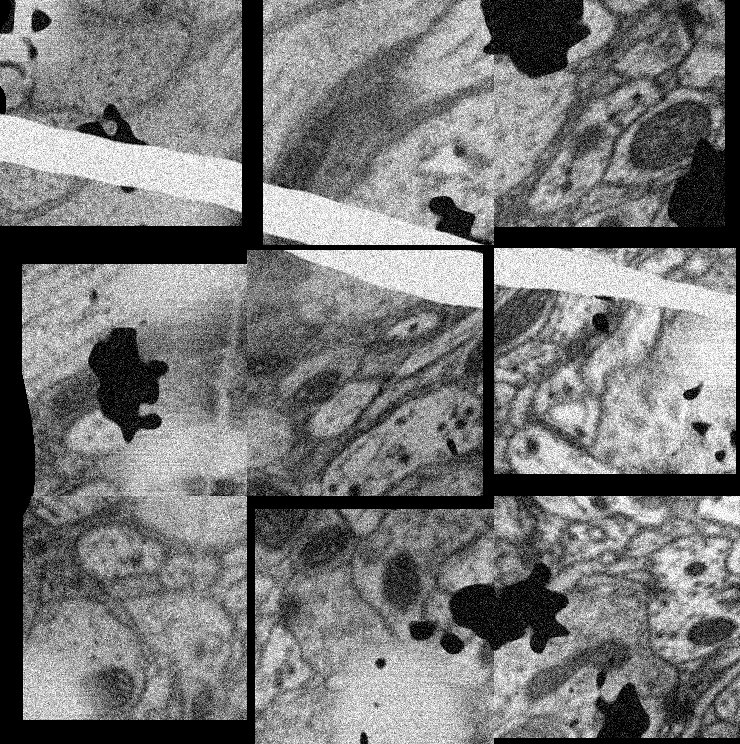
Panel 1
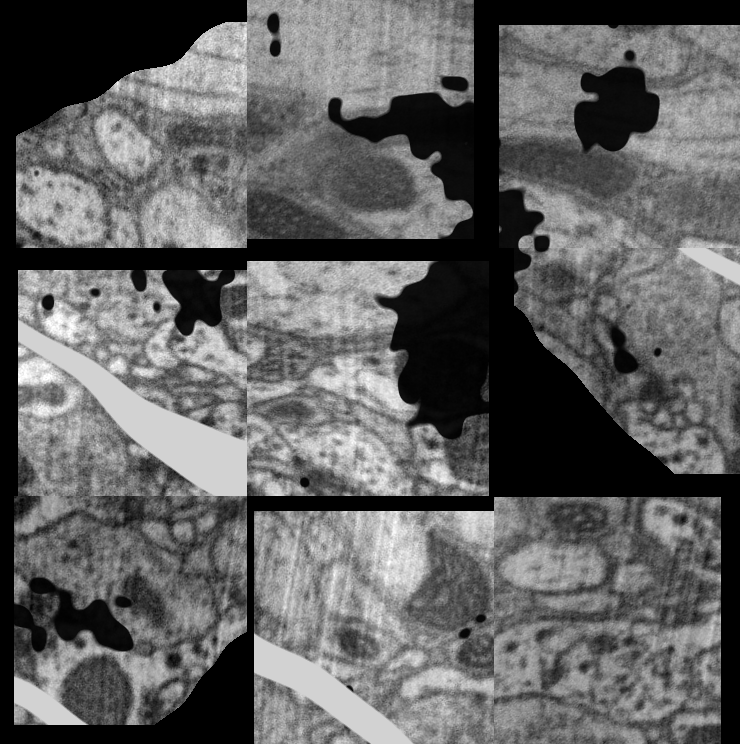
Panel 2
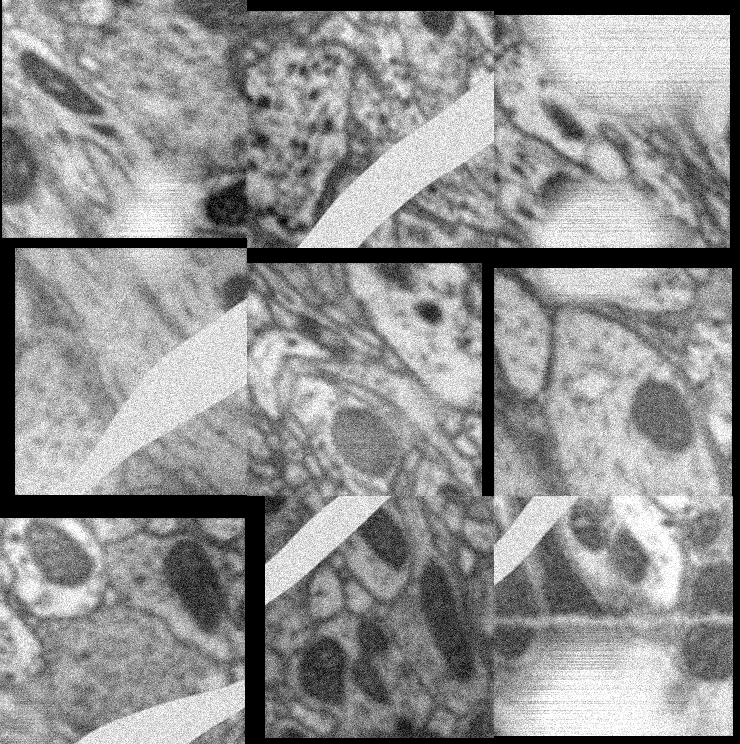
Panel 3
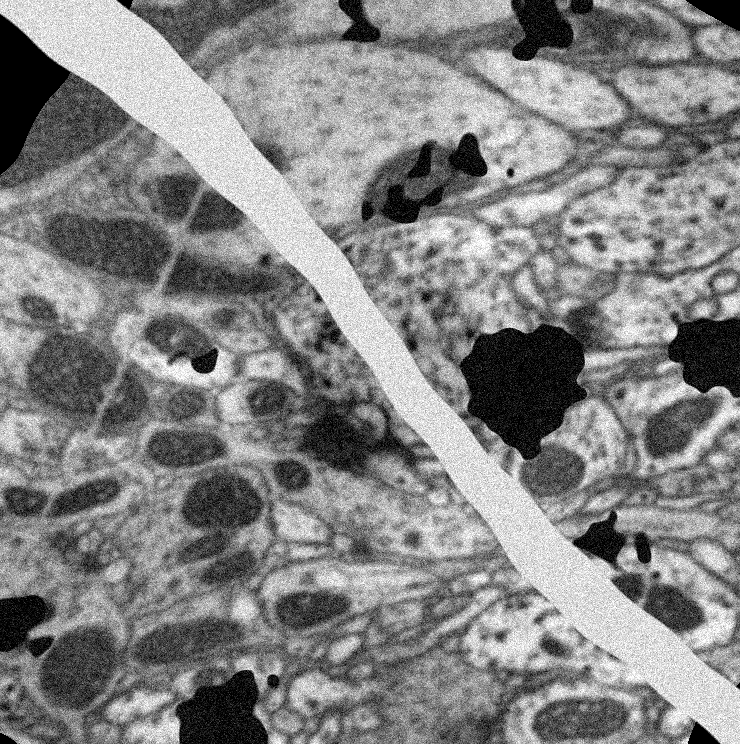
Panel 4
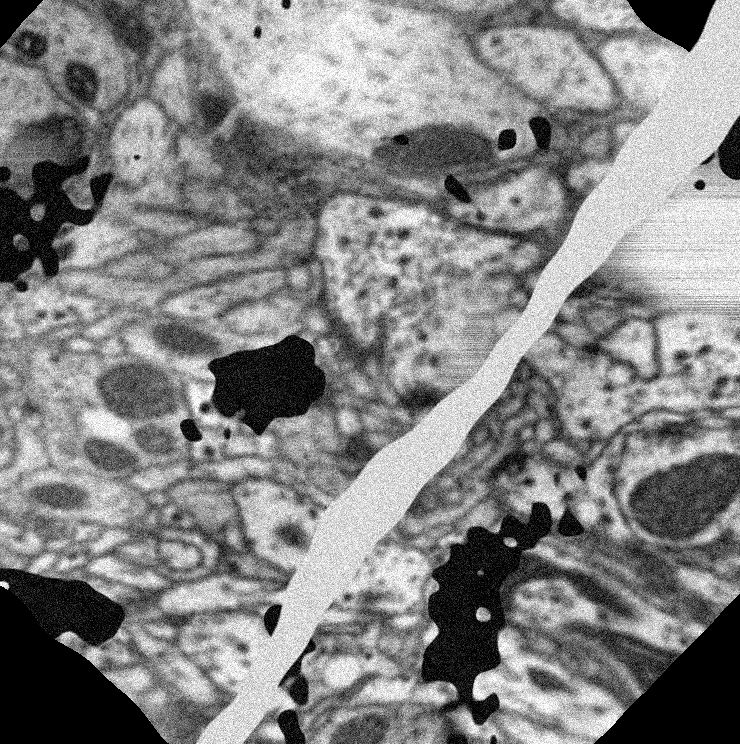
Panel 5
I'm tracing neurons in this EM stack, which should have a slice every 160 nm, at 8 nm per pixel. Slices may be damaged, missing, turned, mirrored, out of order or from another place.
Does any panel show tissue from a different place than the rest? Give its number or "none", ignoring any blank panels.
none

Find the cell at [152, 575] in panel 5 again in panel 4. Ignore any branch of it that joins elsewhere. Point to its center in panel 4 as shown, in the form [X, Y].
[134, 705]

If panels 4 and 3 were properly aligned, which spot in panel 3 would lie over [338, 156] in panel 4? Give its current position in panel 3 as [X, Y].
[215, 252]

